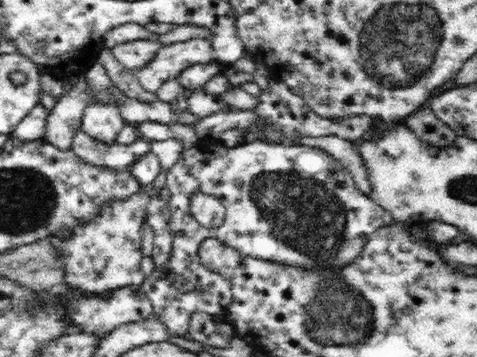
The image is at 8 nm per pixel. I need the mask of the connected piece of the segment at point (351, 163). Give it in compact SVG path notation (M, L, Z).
M329 136L325 139L306 139L304 142L307 146L313 145L315 148L321 148L335 156L335 159L349 170L357 189L360 189L364 195L369 195L372 187L368 183L367 172L361 162L360 152L357 151L358 143L335 136Z

